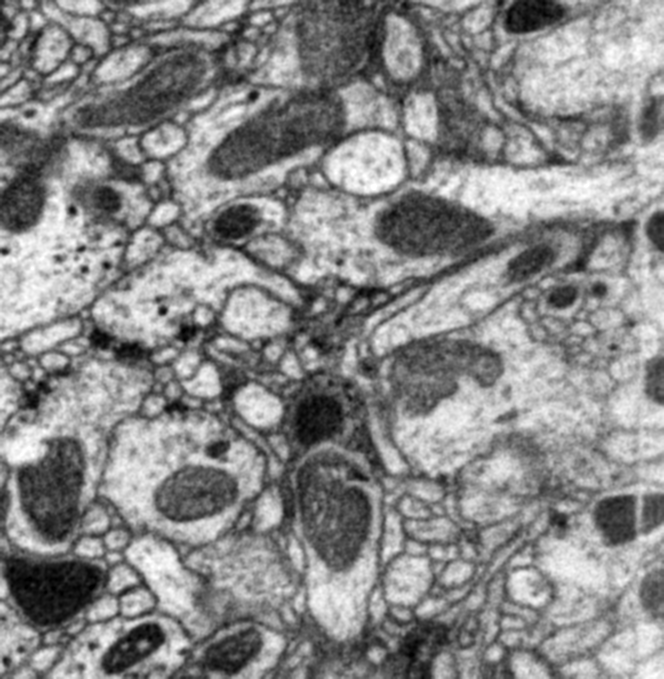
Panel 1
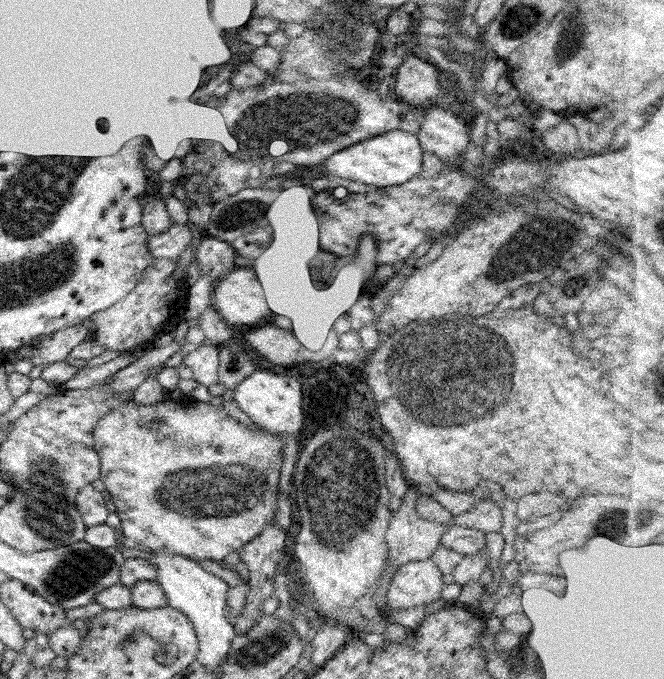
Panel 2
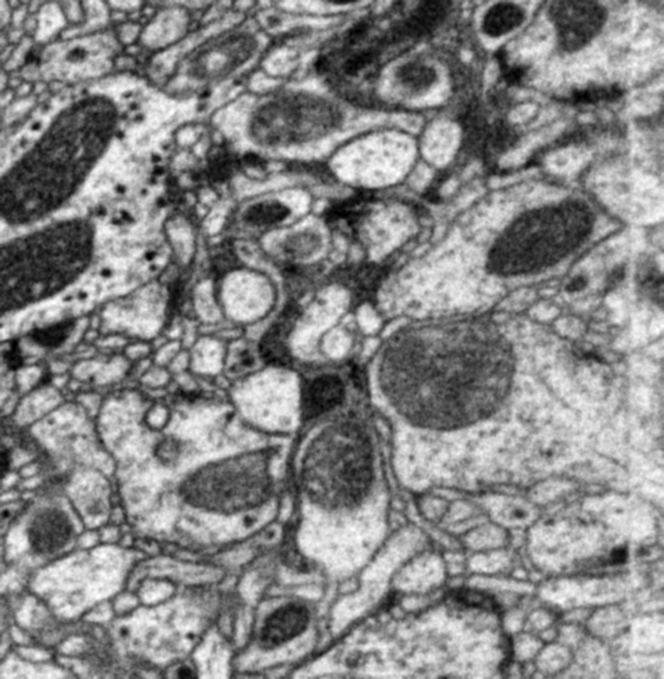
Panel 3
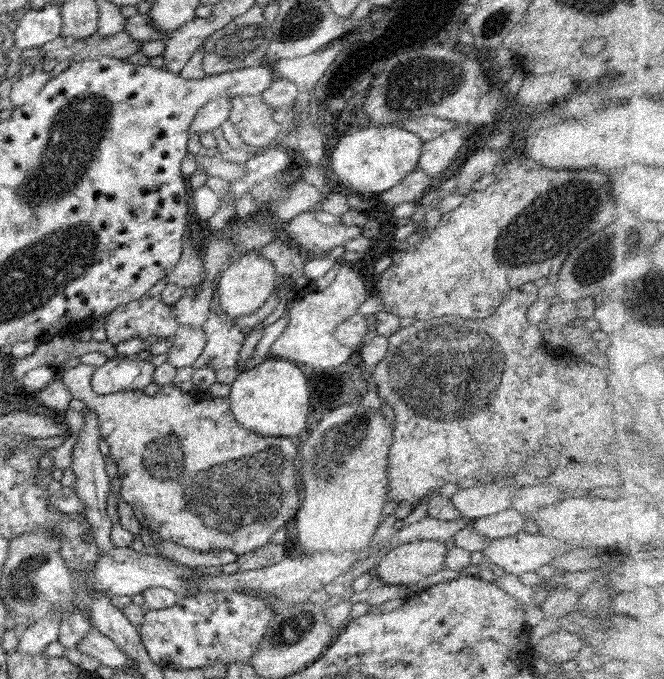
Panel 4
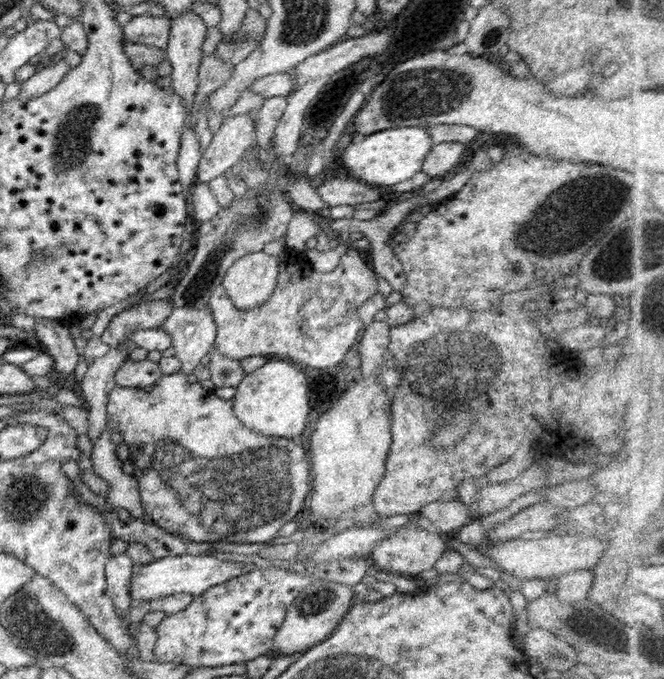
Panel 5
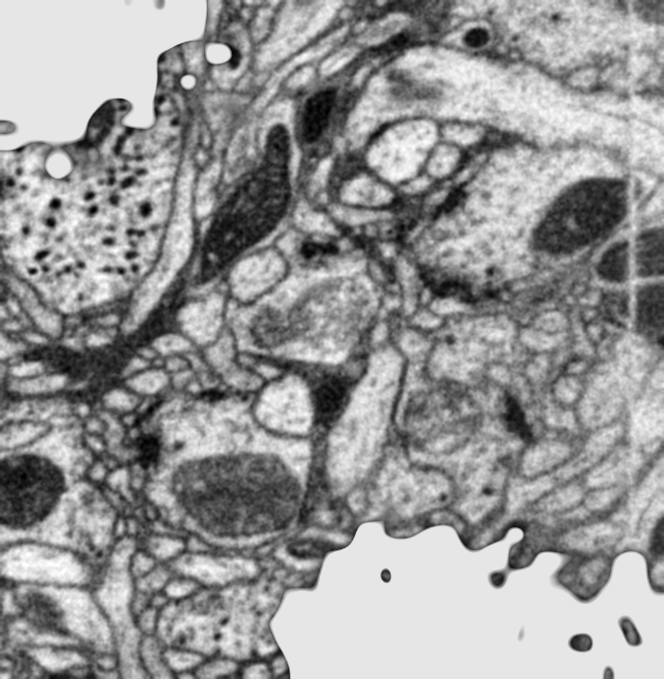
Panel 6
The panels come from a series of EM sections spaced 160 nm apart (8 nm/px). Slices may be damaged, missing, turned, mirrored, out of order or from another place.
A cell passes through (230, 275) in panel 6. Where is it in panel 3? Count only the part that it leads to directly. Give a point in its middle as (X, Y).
(247, 296)

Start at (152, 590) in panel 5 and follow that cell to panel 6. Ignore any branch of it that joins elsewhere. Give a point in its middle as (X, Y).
(218, 572)

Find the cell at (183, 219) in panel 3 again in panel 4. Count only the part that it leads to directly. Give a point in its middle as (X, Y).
(189, 271)

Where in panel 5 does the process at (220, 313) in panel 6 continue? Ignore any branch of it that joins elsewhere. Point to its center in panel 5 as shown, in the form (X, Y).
(193, 334)

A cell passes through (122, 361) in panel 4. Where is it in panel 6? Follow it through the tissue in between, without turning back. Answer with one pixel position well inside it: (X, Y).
(155, 381)

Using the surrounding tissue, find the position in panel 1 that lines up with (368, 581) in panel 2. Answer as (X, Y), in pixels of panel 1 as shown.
(364, 570)

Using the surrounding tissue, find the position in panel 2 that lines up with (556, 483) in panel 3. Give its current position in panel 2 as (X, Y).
(557, 487)

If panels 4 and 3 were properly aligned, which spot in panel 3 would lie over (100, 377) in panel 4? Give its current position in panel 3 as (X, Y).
(99, 370)

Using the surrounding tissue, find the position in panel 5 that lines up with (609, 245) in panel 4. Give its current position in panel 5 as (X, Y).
(627, 245)

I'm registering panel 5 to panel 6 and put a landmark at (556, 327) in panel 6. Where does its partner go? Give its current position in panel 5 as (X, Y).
(558, 327)

